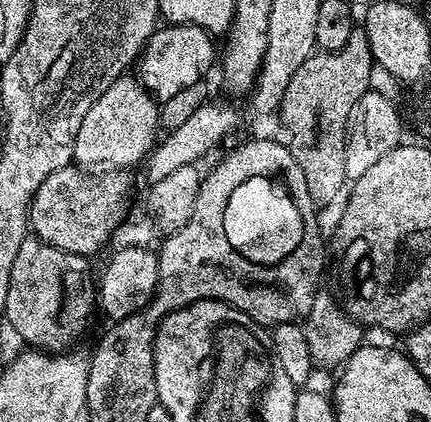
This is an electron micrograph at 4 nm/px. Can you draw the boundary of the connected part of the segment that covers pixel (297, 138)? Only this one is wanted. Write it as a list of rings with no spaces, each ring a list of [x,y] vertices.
[[[356,28],[349,32],[345,48],[309,55],[284,90],[277,117],[283,121],[283,130],[288,134],[285,145],[293,160],[297,160],[301,172],[305,172],[309,196],[316,204],[331,202],[339,193],[344,193],[343,182],[348,181],[345,172],[347,128],[357,100],[371,89],[369,72],[374,65],[369,40],[363,29]]]

